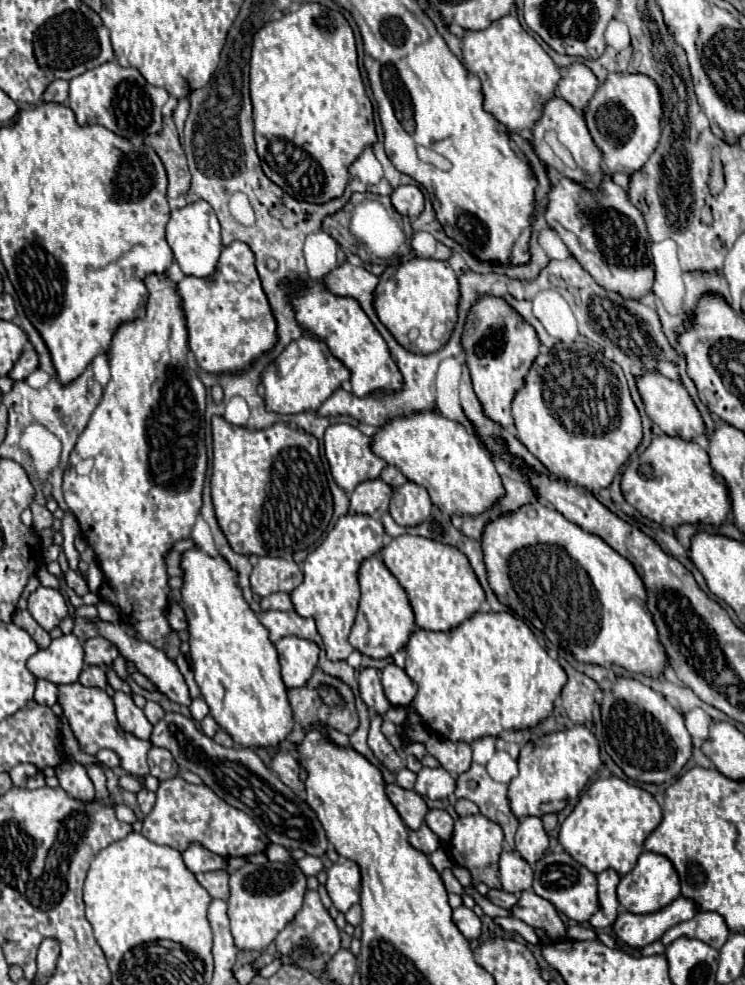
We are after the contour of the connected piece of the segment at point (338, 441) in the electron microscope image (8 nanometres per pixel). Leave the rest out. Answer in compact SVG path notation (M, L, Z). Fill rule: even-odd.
M350 423L330 425L324 435L324 447L326 447L326 459L332 469L332 477L348 495L350 495L350 491L354 491L354 487L358 483L368 481L368 479L376 479L380 475L380 471L386 467L386 461L382 457L374 455L372 439Z

